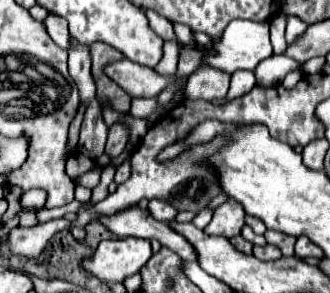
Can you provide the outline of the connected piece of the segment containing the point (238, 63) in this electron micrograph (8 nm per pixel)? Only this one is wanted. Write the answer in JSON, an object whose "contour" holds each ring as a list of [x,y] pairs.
{"contour":[[[234,19],[226,27],[222,41],[212,47],[212,53],[204,53],[202,63],[216,69],[234,73],[238,69],[254,71],[256,65],[268,55],[270,49],[270,23],[252,23],[244,19]]]}

